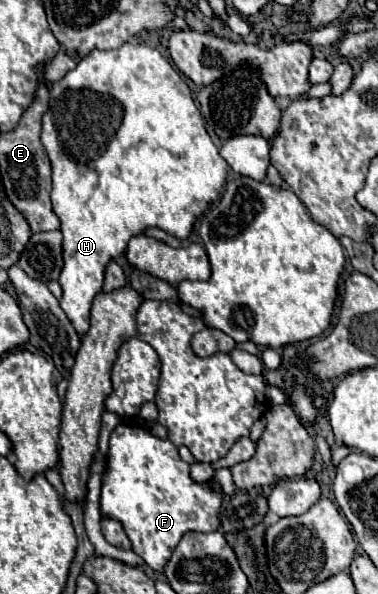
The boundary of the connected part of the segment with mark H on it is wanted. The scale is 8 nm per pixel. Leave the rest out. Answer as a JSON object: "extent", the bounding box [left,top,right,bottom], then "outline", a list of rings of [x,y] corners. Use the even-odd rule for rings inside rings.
{"extent":[41,43,227,337],"outline":[[[125,43],[113,51],[93,51],[87,57],[83,57],[77,63],[77,67],[73,71],[69,71],[61,81],[53,83],[49,109],[43,115],[41,141],[43,141],[43,147],[51,159],[51,165],[53,165],[51,201],[53,201],[55,215],[61,219],[61,233],[63,233],[63,261],[65,261],[65,265],[63,265],[63,271],[59,275],[59,285],[63,289],[61,309],[69,317],[73,329],[77,329],[79,337],[83,337],[89,329],[89,309],[91,309],[93,297],[103,287],[103,273],[105,273],[107,263],[113,257],[123,255],[129,239],[133,235],[143,233],[147,227],[159,227],[177,239],[187,239],[191,229],[193,229],[195,219],[205,211],[211,201],[215,201],[223,193],[225,179],[227,179],[227,161],[219,155],[219,149],[213,145],[209,133],[205,131],[203,117],[201,117],[199,109],[195,107],[195,101],[191,97],[191,89],[181,79],[181,75],[173,69],[173,65],[157,49],[153,49],[149,45],[137,45],[137,43]]]}

